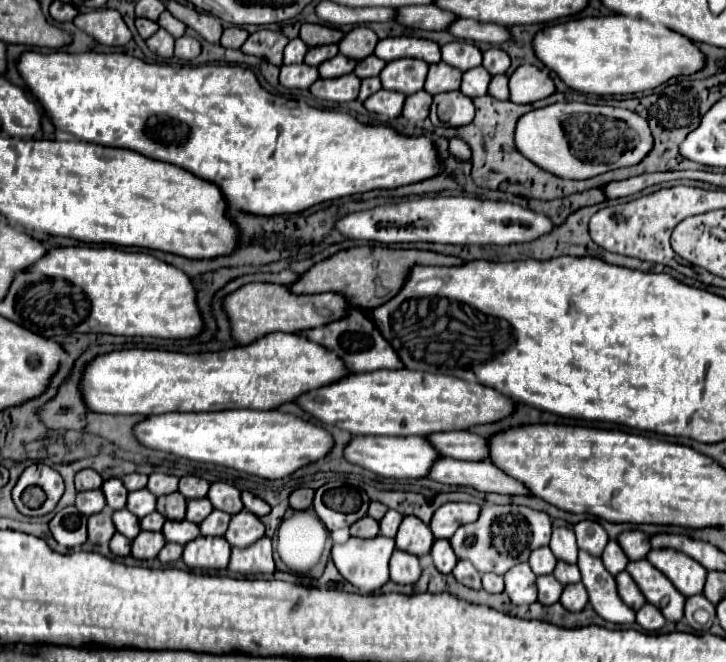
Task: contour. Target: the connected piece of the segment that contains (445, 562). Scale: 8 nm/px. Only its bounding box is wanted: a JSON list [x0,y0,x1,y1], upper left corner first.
[432,540,458,574]

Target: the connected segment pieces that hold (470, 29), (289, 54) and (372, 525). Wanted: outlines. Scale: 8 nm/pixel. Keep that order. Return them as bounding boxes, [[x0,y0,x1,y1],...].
[[448,18,510,46],[284,38,308,64],[350,516,380,538]]

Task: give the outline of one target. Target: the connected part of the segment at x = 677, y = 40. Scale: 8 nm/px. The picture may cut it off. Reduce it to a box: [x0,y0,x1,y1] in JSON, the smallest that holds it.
[532,16,704,94]

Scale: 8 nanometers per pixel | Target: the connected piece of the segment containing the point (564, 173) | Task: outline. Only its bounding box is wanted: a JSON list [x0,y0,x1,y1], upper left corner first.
[514,102,652,180]

